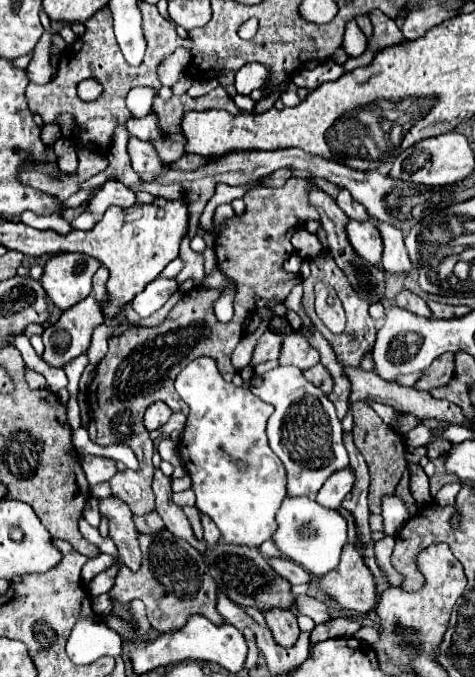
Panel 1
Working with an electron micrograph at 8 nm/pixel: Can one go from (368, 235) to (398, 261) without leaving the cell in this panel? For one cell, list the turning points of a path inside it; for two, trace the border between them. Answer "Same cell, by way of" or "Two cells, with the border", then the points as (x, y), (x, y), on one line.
Two cells, with the border (369, 220), (371, 220), (377, 226), (377, 229), (379, 230), (383, 242), (380, 266)

